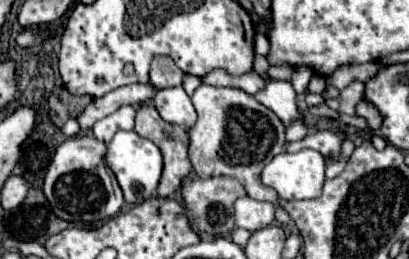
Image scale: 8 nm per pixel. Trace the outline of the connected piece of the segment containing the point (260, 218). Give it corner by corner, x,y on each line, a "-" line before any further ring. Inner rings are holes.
243,196
235,202
235,224
239,228
257,232
269,224
273,224
275,214
273,206
269,202
259,202
249,196

